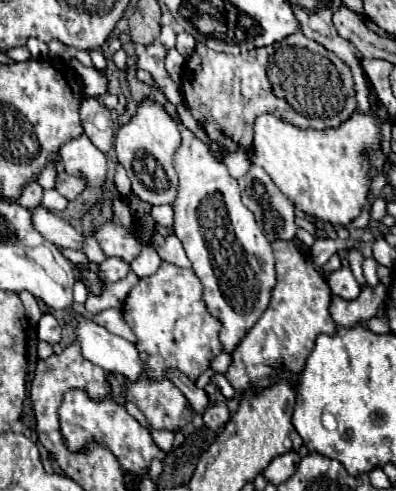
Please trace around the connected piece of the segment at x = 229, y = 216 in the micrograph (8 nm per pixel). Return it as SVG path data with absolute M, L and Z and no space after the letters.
M182 127L180 133L182 133L182 143L174 153L174 167L180 179L178 195L174 201L174 233L182 241L188 259L192 261L192 269L204 285L204 301L208 311L222 321L220 341L224 345L224 351L232 353L240 343L240 339L246 335L246 331L260 319L260 315L270 303L270 295L276 285L274 255L270 249L270 241L264 237L254 215L244 207L240 199L238 181L228 173L224 161L220 161L210 151L210 147L202 143L186 127Z

